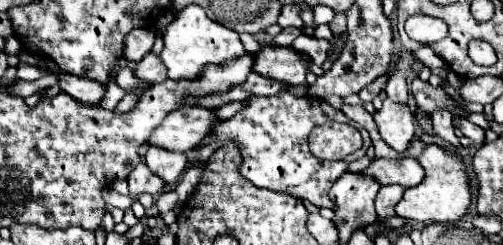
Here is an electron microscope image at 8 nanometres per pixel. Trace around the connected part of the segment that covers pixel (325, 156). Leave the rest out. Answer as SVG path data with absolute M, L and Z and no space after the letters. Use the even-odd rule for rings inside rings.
M326 122L310 132L310 152L322 160L342 160L362 146L356 126Z

